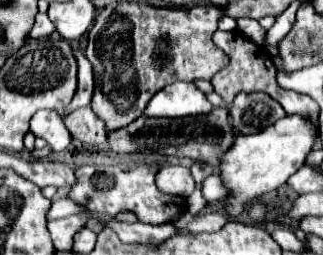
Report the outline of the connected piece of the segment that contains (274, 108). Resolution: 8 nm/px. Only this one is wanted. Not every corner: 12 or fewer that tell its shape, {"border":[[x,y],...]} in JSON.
{"border":[[238,93],[236,131],[254,133],[286,113],[266,93]]}

